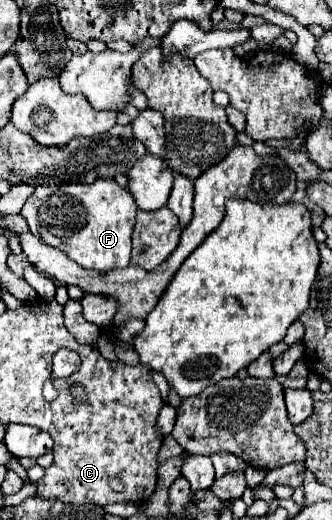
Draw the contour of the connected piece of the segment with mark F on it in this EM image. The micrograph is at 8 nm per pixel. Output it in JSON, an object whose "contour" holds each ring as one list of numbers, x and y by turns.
{"contour":[[97,179,91,185,37,185,33,195,21,209,29,231,45,245,63,251,71,261,85,269,109,271,127,267,131,257,131,233,135,227,137,205,129,189,123,189,115,179]]}

